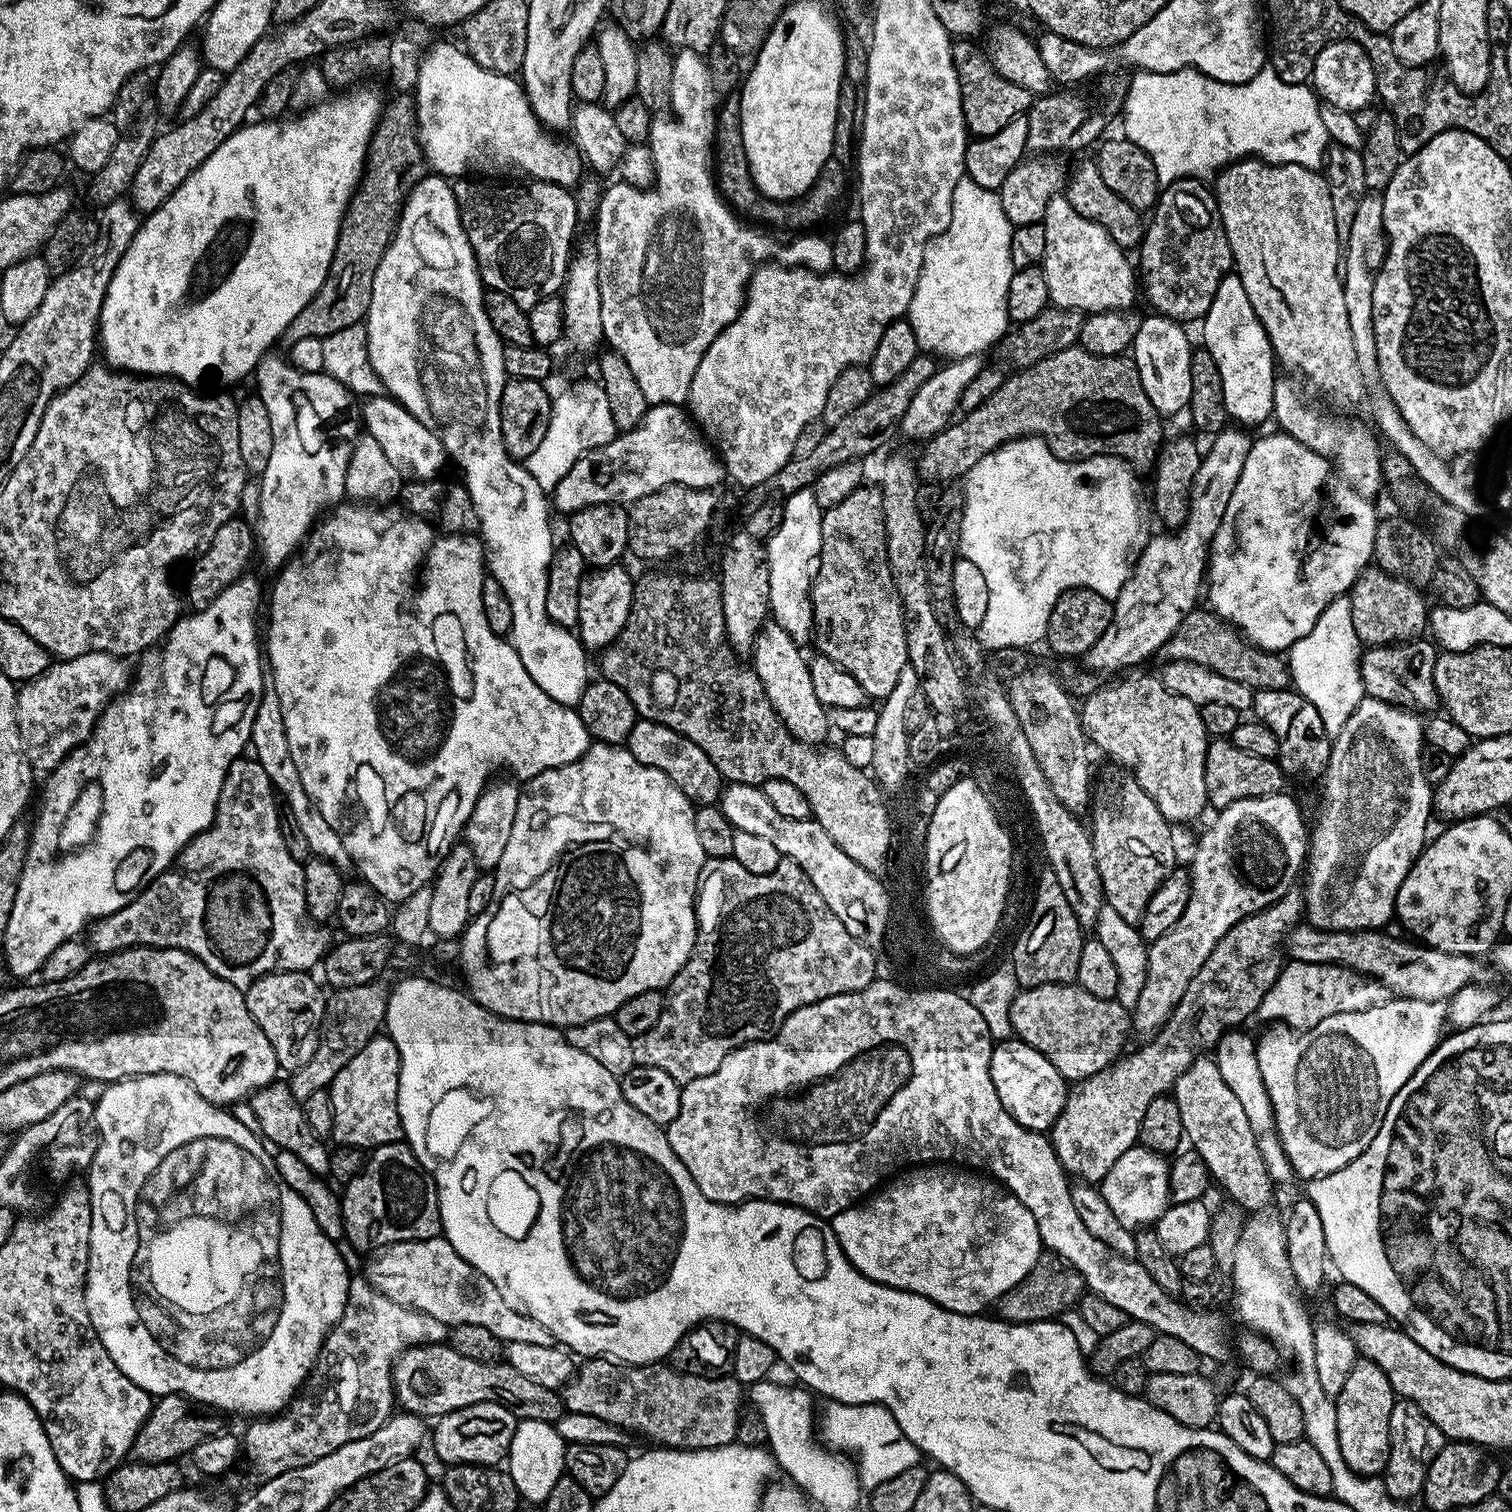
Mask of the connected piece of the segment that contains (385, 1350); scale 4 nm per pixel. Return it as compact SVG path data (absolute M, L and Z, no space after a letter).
M353 1275L348 1282L348 1297L342 1318L324 1337L324 1345L320 1347L320 1354L308 1373L308 1379L283 1412L267 1418L256 1418L249 1423L252 1425L242 1435L243 1459L252 1463L253 1470L260 1478L269 1480L278 1474L286 1474L286 1470L310 1466L310 1462L318 1462L318 1458L334 1454L334 1450L338 1450L338 1446L346 1446L346 1442L374 1434L374 1430L386 1423L394 1412L392 1365L396 1359L406 1349L415 1348L418 1344L445 1343L449 1331L449 1325L438 1322L438 1318L386 1298L386 1294L370 1286L364 1275Z

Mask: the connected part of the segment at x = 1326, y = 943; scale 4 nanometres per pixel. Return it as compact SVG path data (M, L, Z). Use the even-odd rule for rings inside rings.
M1307 922L1298 924L1288 933L1286 952L1297 964L1339 964L1361 976L1379 980L1389 993L1405 1000L1452 999L1467 984L1479 981L1481 961L1475 956L1459 956L1437 948L1421 946L1411 939L1387 936L1384 930L1366 932L1323 932Z

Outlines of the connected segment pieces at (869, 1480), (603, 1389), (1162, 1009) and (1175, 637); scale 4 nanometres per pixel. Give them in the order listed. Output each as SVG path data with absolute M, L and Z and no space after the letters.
M825 1403L824 1413L818 1416L818 1428L822 1440L829 1449L841 1454L853 1454L858 1469L860 1483L865 1489L877 1488L886 1478L894 1478L894 1474L902 1474L902 1470L910 1470L910 1466L921 1463L922 1454L902 1434L902 1426L880 1404L838 1404Z
M588 1358L577 1367L572 1379L564 1385L562 1399L567 1411L577 1412L578 1414L594 1414L594 1418L602 1418L602 1422L610 1422L614 1426L624 1429L625 1432L633 1434L641 1432L642 1435L656 1440L652 1442L660 1446L691 1450L693 1448L721 1448L735 1441L736 1431L738 1430L742 1409L744 1408L742 1407L744 1400L746 1404L746 1392L742 1385L736 1381L735 1376L731 1374L727 1376L695 1376L694 1374L682 1374L664 1362L657 1362L655 1364L626 1364L623 1362L613 1362L608 1358Z
M1277 794L1274 796L1259 796L1258 798L1246 798L1242 802L1234 802L1230 806L1219 809L1216 821L1204 832L1196 853L1190 863L1190 875L1192 889L1190 890L1190 902L1186 902L1186 910L1182 918L1162 938L1151 941L1148 950L1148 977L1146 986L1138 998L1136 1007L1131 1009L1130 1024L1133 1029L1147 1034L1155 1034L1160 1031L1162 1025L1168 1021L1174 1006L1186 994L1186 986L1190 986L1190 978L1198 974L1202 962L1210 958L1210 950L1242 918L1253 916L1255 912L1261 912L1269 908L1282 894L1293 891L1296 875L1301 875L1306 864L1308 846L1310 843L1310 828L1304 825L1304 816L1296 805L1292 796Z
M1207 607L1193 608L1182 622L1178 622L1178 630L1170 634L1170 638L1159 650L1161 661L1177 660L1178 662L1194 662L1198 666L1206 666L1206 670L1214 670L1214 674L1222 674L1222 678L1230 678L1234 682L1242 682L1242 686L1250 686L1256 692L1262 690L1282 690L1290 684L1288 661L1279 652L1268 652L1251 644L1237 628L1228 621L1217 616Z

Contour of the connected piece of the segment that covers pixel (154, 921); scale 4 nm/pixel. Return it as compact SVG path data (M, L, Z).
M241 758L235 760L228 767L228 773L224 779L224 785L218 798L216 807L216 819L205 832L200 832L191 842L178 853L172 865L169 866L154 882L150 882L136 897L122 910L114 914L102 917L101 920L95 921L87 929L86 940L90 945L91 951L96 954L107 954L115 952L122 948L180 948L184 952L189 952L194 958L198 958L212 973L226 982L230 982L236 988L247 990L260 976L267 976L270 972L308 972L312 967L319 965L323 961L324 953L330 947L330 939L323 932L323 927L312 926L307 932L304 929L306 925L306 898L304 897L304 870L301 861L290 858L290 850L286 850L286 842L282 842L282 830L280 829L281 809L278 805L278 793L272 787L270 778L266 770L255 758Z

